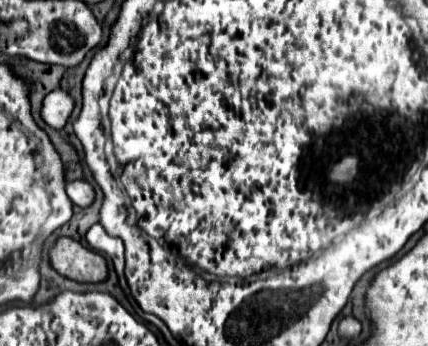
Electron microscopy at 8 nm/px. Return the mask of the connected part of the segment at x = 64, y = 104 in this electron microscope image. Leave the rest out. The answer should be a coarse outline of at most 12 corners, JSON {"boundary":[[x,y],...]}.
{"boundary":[[65,90],[43,98],[41,118],[61,130],[73,110]]}

